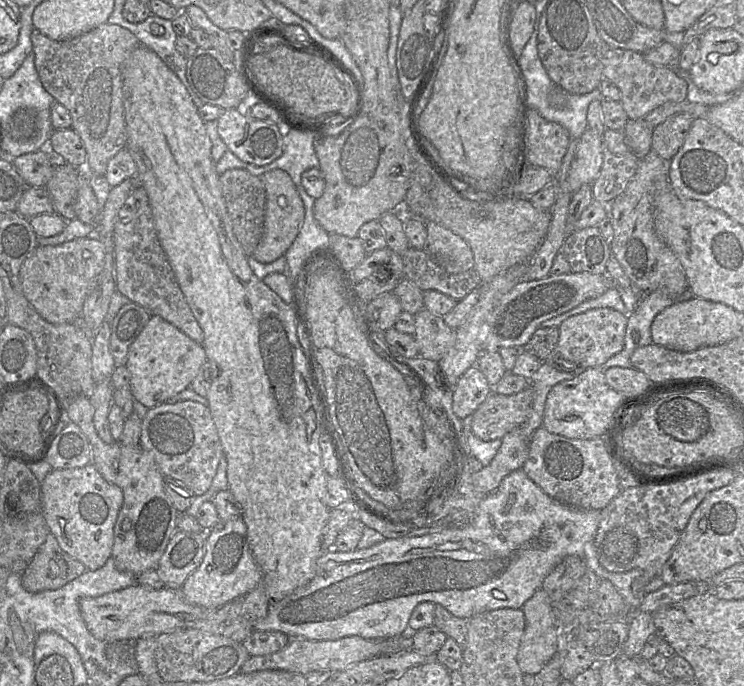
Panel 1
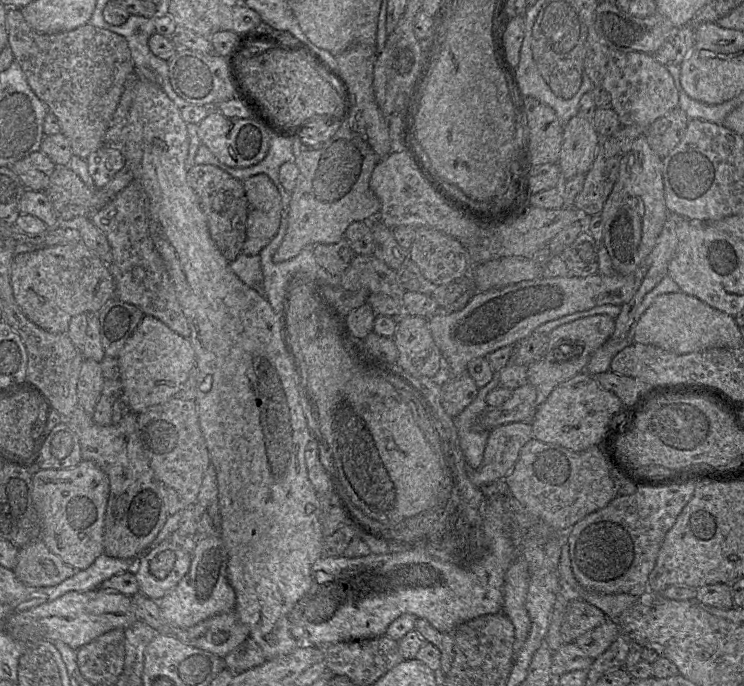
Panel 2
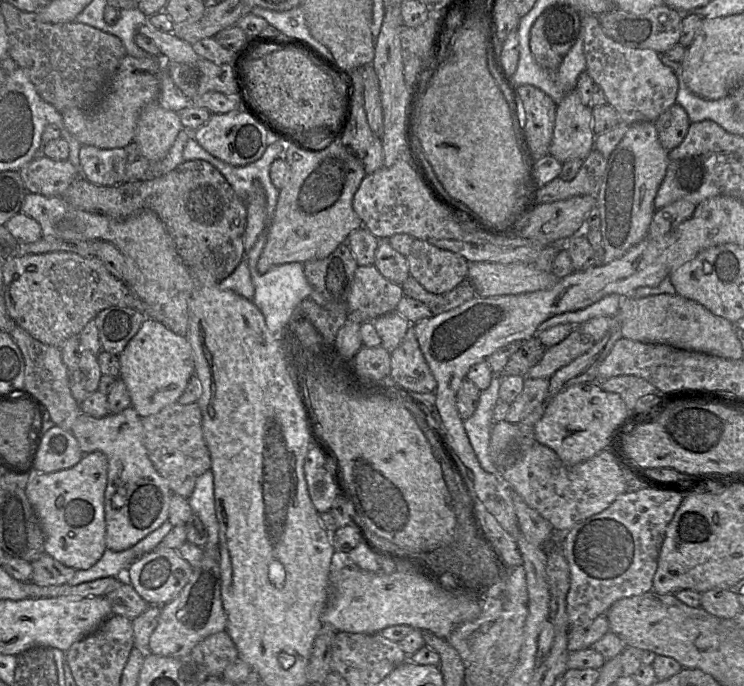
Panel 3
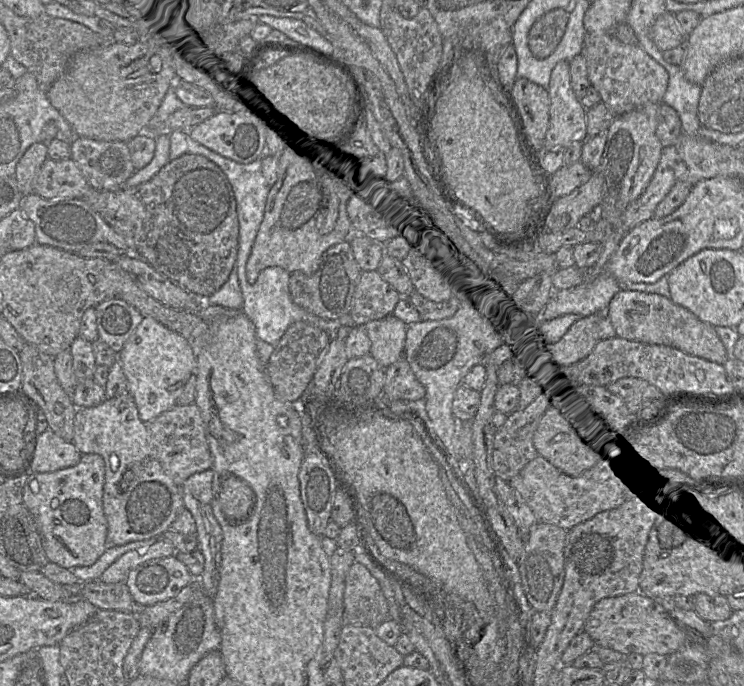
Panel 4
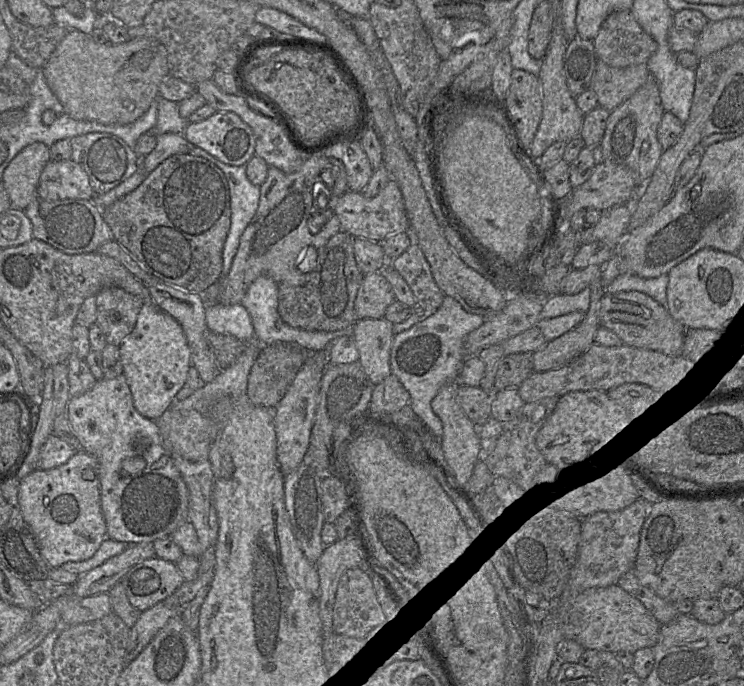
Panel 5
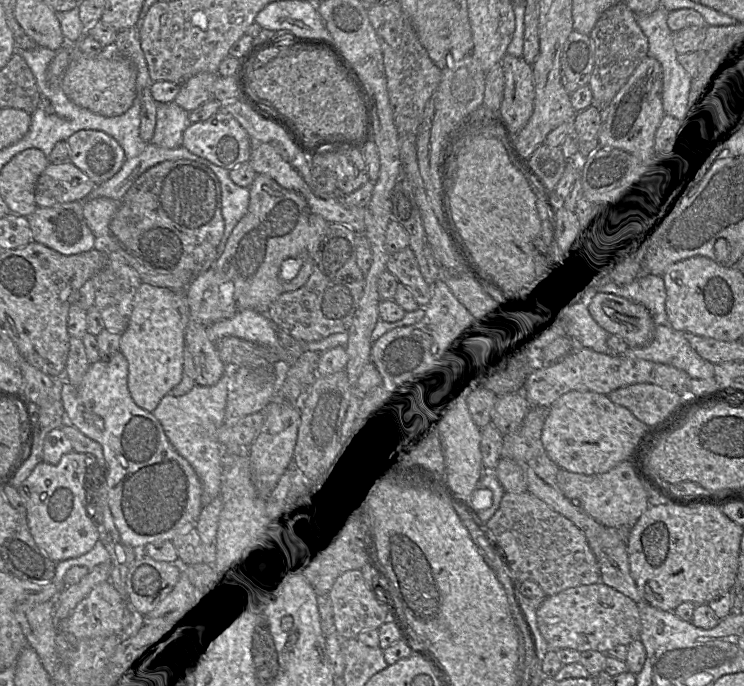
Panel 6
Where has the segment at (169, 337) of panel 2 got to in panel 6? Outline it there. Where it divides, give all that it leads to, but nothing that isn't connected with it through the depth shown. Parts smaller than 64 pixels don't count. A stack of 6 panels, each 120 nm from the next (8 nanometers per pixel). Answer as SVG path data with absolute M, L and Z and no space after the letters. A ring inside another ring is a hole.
M141 283L133 300L129 325L120 339L120 352L128 362L128 389L134 403L153 414L163 397L183 378L185 337L182 319L177 310L177 292L168 288Z

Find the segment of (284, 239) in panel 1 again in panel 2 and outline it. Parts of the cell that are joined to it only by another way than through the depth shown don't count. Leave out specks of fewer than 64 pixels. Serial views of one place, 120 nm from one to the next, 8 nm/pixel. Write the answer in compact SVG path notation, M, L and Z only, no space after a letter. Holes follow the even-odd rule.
M264 173L246 179L243 185L248 200L248 218L242 253L256 256L278 231L282 213L281 195Z

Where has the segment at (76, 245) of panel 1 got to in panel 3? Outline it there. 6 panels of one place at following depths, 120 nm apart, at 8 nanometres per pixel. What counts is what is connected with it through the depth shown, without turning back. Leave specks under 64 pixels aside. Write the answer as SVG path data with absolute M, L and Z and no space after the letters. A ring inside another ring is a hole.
M69 251L26 254L3 259L3 297L7 312L17 326L43 344L61 347L73 336L79 336L87 323L111 306L126 306L145 314L144 302L131 287L115 277L96 256L84 257Z

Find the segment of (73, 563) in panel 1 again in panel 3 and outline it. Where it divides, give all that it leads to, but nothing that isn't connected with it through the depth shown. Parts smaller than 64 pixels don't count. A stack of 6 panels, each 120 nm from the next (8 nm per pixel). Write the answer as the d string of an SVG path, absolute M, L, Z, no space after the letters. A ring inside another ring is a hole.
M44 552L31 562L32 583L40 586L66 584L75 573L75 569L67 567Z

